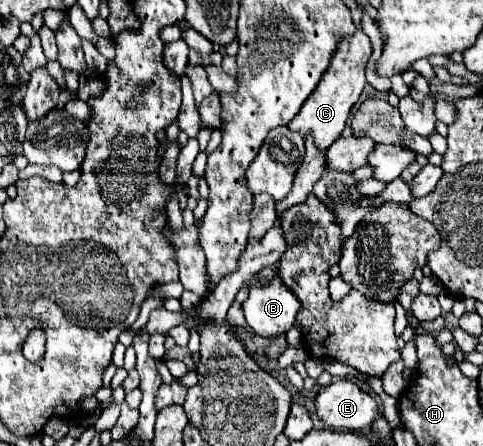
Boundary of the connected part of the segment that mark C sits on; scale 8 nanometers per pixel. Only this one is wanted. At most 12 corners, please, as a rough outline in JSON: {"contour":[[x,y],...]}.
{"contour":[[342,38],[288,128],[320,152],[340,138],[366,84],[372,46]]}

